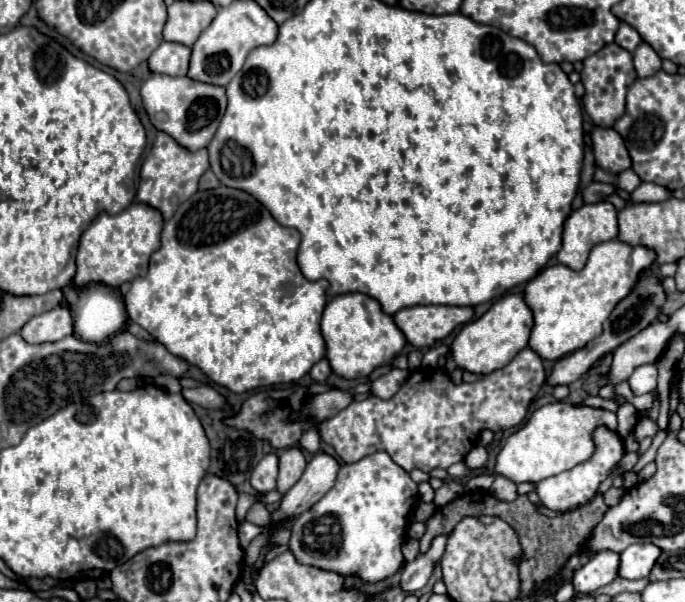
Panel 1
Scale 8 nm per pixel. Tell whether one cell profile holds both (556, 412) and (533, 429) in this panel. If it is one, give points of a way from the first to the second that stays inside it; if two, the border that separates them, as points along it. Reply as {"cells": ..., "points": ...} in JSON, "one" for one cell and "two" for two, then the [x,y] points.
{"cells":"one","points":[[541,423]]}

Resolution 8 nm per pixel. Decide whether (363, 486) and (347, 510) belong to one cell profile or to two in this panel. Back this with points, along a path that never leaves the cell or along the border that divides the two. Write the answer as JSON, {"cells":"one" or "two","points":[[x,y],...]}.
{"cells":"one","points":[[338,501]]}

